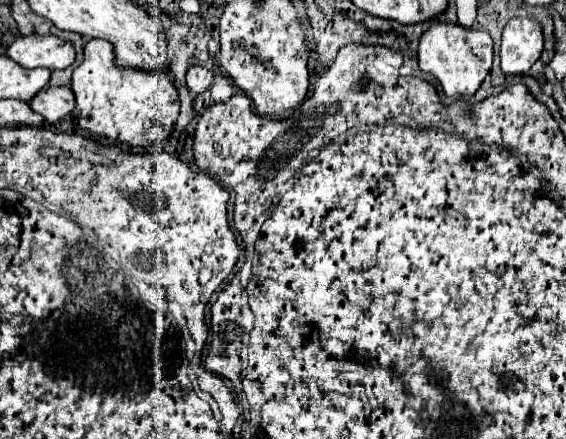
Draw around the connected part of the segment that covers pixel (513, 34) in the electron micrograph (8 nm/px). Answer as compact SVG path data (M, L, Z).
M511 19L501 39L501 71L505 75L529 73L531 65L541 57L543 33L533 19Z

